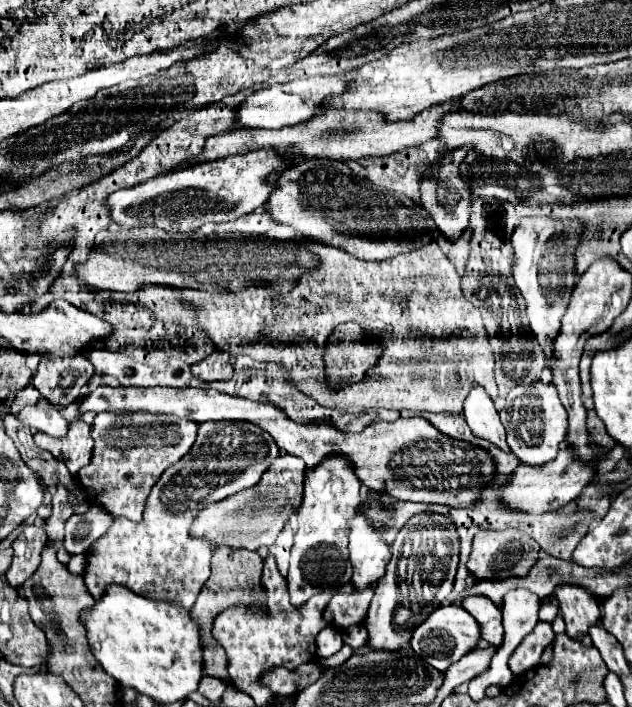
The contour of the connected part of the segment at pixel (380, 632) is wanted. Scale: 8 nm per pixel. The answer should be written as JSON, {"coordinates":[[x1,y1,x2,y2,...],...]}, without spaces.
{"coordinates":[[389,563,385,577,375,587,375,595,365,619,365,627,369,631,369,649,397,651,409,643,409,633,415,625,397,625,397,609,399,575,395,575,395,563]]}

